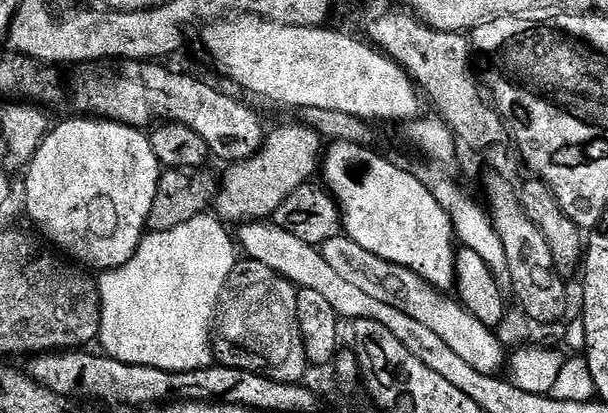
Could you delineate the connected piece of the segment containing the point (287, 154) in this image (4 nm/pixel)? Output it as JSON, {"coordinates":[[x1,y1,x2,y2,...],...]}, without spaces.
{"coordinates":[[299,121,276,128,263,138,262,148,256,154,225,168,226,176,221,176,216,200,217,214,226,221,266,221,277,216,280,205,284,205,300,185,315,178,323,158,324,139,313,127]]}

